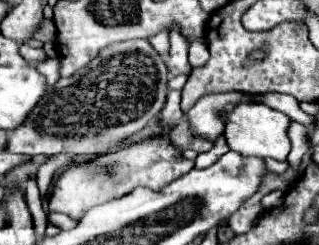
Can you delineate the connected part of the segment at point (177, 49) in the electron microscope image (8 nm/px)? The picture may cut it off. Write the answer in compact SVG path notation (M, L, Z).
M172 28L170 32L170 56L166 60L168 64L168 70L172 76L178 76L178 74L190 74L192 72L192 66L188 62L188 42L186 38L178 32L178 28Z

